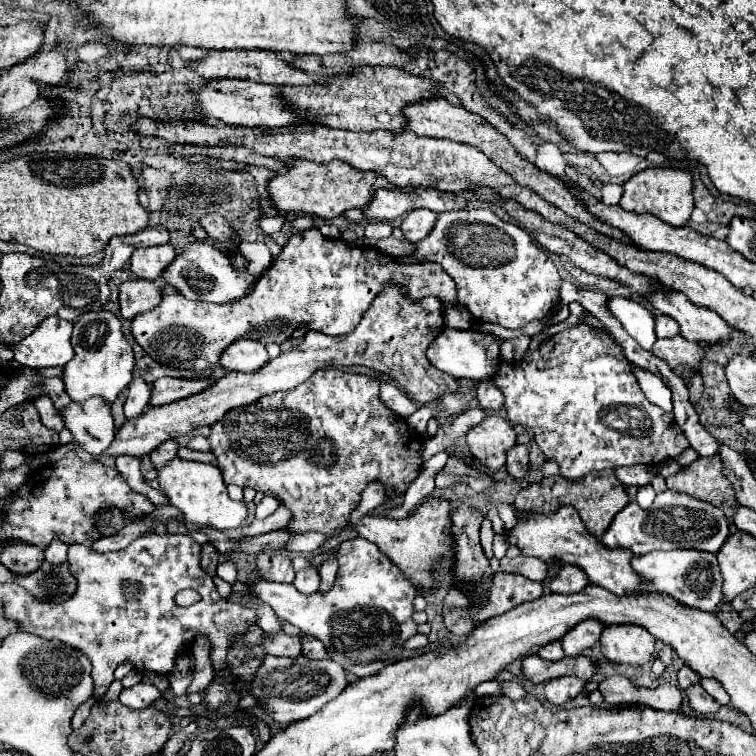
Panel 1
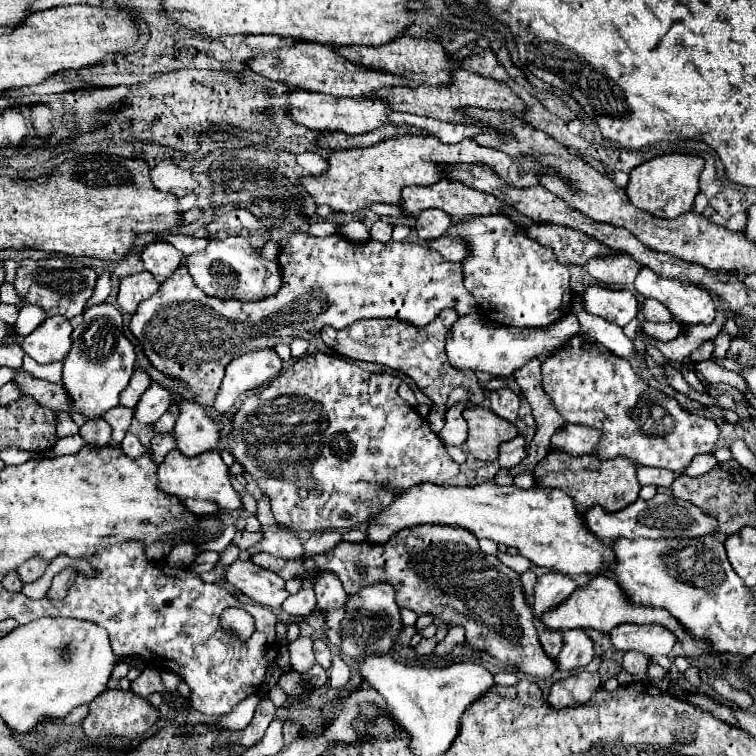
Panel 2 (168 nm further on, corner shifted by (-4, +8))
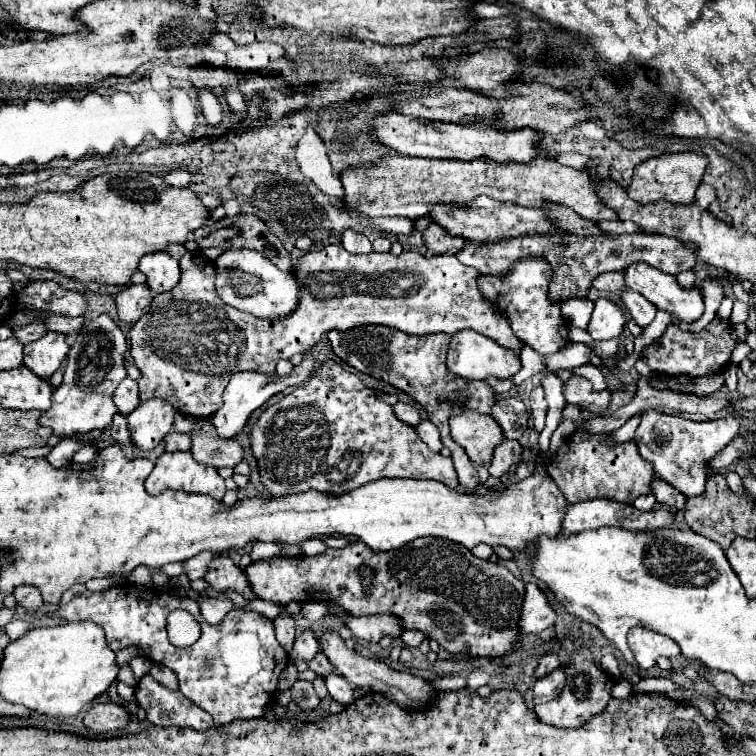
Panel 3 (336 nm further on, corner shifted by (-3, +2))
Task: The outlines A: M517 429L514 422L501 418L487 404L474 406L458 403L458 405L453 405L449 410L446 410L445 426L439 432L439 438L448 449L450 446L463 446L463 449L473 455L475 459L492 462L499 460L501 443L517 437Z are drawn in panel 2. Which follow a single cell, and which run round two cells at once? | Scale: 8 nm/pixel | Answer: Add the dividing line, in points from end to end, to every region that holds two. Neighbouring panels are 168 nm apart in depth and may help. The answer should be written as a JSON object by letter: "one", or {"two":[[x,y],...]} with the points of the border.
{"A":{"two":[[467,405],[461,411],[467,425],[467,436],[463,445]]}}

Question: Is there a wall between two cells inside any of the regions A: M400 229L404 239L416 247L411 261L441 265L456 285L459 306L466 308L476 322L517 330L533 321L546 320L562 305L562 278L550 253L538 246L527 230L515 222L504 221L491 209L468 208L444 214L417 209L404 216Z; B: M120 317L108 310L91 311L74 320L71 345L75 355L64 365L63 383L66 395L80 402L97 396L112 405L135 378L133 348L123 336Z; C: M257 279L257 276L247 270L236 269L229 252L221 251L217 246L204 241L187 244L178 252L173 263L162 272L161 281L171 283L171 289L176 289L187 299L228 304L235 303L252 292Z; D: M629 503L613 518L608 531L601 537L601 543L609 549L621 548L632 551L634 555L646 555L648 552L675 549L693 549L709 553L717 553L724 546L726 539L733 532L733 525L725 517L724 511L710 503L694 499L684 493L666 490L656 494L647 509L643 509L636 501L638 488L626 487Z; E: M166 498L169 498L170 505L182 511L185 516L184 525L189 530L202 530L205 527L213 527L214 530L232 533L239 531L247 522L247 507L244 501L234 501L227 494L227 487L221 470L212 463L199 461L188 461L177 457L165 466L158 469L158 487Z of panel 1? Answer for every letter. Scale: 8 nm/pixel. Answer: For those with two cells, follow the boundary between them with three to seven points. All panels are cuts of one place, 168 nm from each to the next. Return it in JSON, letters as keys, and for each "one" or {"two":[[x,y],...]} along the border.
{"A":{"two":[[439,214],[429,233],[414,244]]},"B":"one","C":"one","D":"one","E":"one"}

